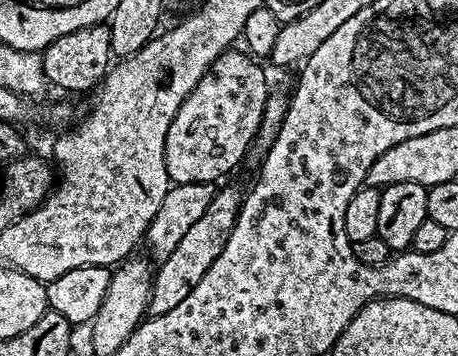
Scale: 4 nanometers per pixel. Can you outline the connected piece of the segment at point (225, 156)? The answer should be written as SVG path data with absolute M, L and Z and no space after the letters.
M228 50L214 61L193 92L179 106L171 122L167 131L165 158L167 174L173 184L213 184L244 158L248 148L254 147L271 85L265 81L265 72L252 55L235 51Z

